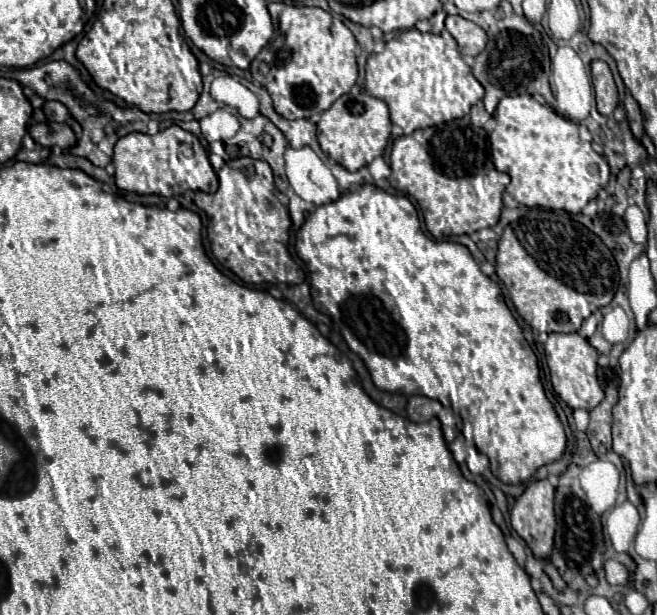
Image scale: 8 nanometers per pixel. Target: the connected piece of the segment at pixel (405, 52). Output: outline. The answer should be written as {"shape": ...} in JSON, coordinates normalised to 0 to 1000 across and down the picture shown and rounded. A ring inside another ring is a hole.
{"shape":[[[619,47],[607,57],[601,57],[583,86],[571,86],[559,96],[559,119],[556,119],[556,145],[562,154],[583,161],[592,171],[595,180],[595,197],[607,203],[616,220],[629,216],[632,210],[650,210],[662,207],[677,197],[699,193],[717,180],[717,174],[735,161],[735,141],[732,135],[720,125],[717,109],[705,99],[699,89],[696,70],[689,60],[680,54],[680,60],[659,57],[659,54],[638,54],[635,47]]]}

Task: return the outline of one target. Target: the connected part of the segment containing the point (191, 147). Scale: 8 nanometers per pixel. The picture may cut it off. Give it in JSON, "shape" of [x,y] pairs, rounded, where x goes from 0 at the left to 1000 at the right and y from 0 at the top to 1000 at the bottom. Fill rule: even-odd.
{"shape":[[[260,203],[239,220],[202,215],[184,223],[175,233],[172,268],[178,304],[212,317],[236,314],[245,320],[269,320],[282,311],[321,311],[321,304],[327,311],[333,304],[312,239],[294,216],[279,213],[272,203]]]}

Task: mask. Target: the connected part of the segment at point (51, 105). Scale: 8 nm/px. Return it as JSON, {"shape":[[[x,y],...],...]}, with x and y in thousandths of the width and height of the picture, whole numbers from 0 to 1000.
{"shape":[[[72,164],[65,180],[75,197],[87,197],[87,200],[99,200],[105,190],[105,177],[99,171],[93,171],[90,164]]]}

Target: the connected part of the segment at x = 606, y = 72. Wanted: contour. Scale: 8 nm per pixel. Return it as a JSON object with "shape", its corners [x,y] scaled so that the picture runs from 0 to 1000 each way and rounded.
{"shape":[[[903,99],[900,122],[903,122],[906,158],[909,158],[909,177],[915,187],[930,187],[942,161],[939,161],[939,145],[927,106],[921,99]]]}

